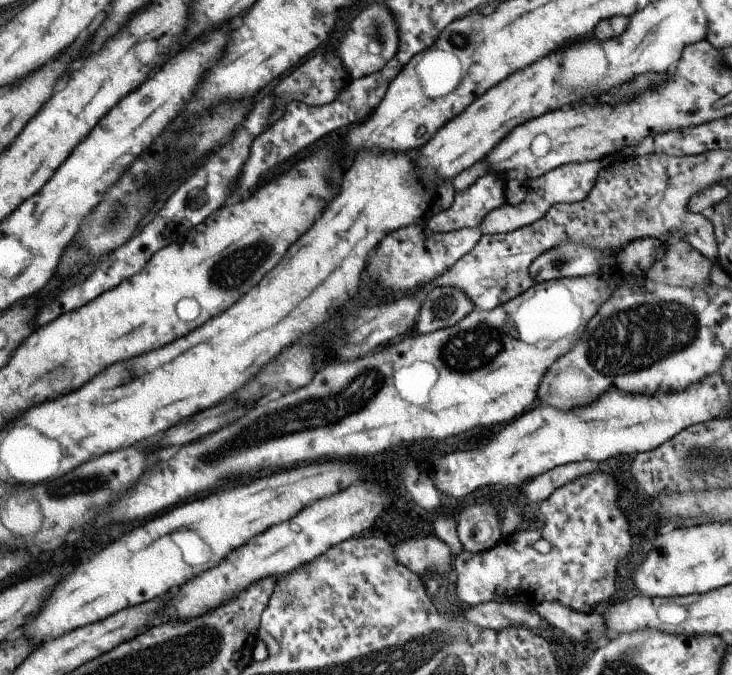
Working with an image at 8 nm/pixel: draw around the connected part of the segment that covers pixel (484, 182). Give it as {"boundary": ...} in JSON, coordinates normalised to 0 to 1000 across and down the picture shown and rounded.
{"boundary":[[[673,258],[657,261],[654,267],[649,267],[649,273],[643,273],[641,279],[620,284],[619,298],[611,310],[600,311],[597,316],[585,321],[581,329],[585,344],[616,344],[631,338],[653,338],[660,321],[675,308],[682,308],[691,301],[689,289],[689,267]]]}

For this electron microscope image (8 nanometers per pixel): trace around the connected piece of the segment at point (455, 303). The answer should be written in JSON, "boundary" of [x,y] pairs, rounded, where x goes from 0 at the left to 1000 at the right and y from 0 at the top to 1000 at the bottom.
{"boundary":[[[616,424],[590,425],[568,464],[570,498],[624,480],[649,453],[641,441]]]}

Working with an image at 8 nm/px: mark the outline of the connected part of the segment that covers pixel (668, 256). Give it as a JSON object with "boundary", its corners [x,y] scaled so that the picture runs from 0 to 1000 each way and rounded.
{"boundary":[[[926,356],[911,363],[906,382],[891,391],[883,407],[887,415],[911,424],[960,427],[963,416],[969,418],[969,400],[974,393],[939,359]]]}

